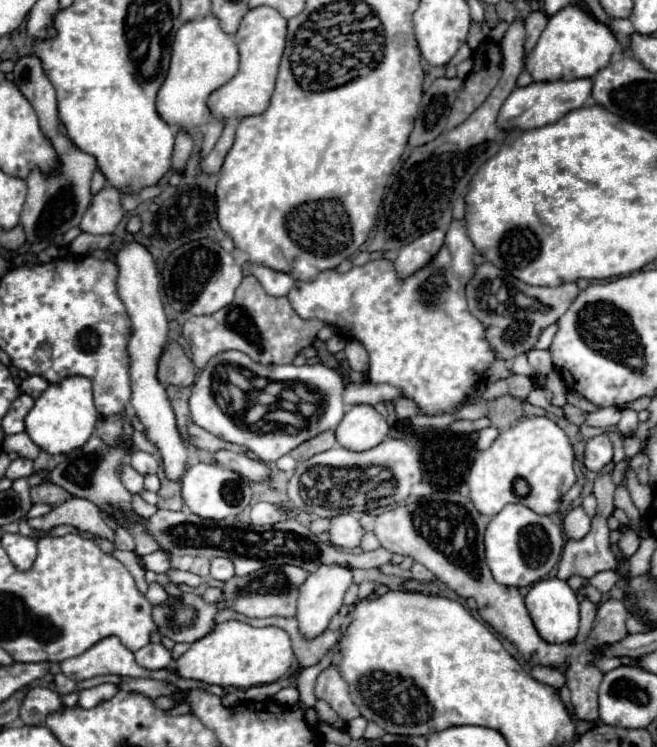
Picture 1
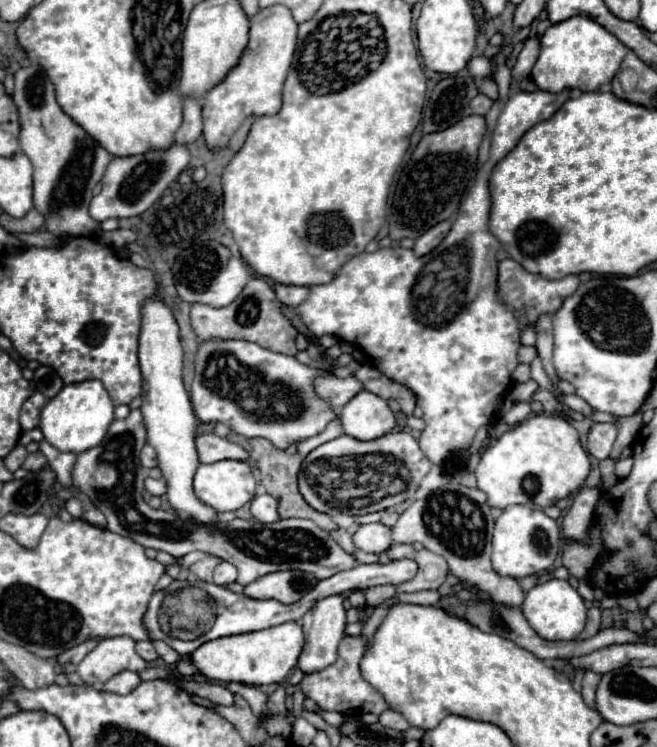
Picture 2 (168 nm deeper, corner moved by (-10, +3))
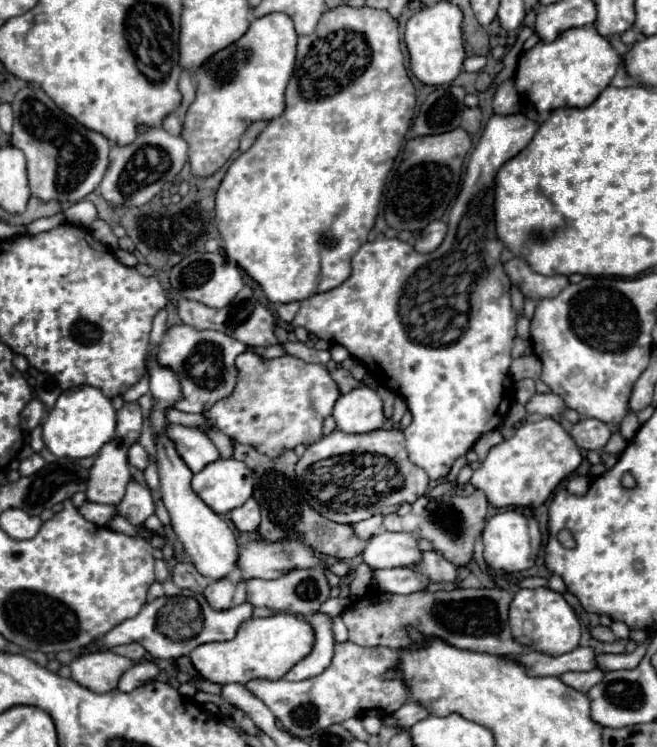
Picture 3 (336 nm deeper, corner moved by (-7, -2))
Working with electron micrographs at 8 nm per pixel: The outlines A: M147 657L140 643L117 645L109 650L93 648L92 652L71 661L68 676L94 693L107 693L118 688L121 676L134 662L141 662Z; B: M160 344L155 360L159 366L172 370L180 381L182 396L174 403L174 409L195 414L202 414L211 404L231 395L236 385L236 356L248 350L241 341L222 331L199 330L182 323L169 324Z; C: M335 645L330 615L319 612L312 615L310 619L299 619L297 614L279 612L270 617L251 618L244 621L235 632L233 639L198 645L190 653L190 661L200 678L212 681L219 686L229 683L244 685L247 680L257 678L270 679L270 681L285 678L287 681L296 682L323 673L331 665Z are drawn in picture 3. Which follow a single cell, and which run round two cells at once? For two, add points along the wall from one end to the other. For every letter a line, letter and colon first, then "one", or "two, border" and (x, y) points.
A: two, border (107, 650), (126, 656), (134, 661)
B: one
C: two, border (309, 619), (314, 632), (312, 648), (284, 677)

